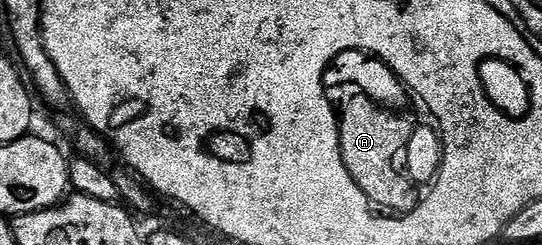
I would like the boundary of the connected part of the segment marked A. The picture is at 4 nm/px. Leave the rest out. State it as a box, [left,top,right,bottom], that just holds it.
[339,94,414,207]

